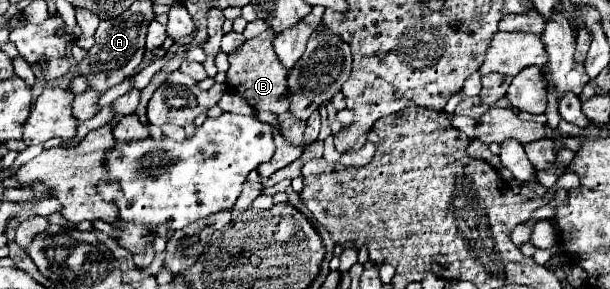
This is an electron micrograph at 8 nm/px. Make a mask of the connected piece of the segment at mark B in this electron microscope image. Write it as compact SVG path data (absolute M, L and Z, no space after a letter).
M265 29L261 35L245 41L239 49L229 53L229 71L227 71L227 87L239 93L255 111L273 111L279 115L279 129L281 135L287 137L291 143L299 143L305 131L305 123L291 121L287 113L287 103L283 103L285 89L287 89L287 69L281 65L279 57L275 55L273 47L273 31Z

